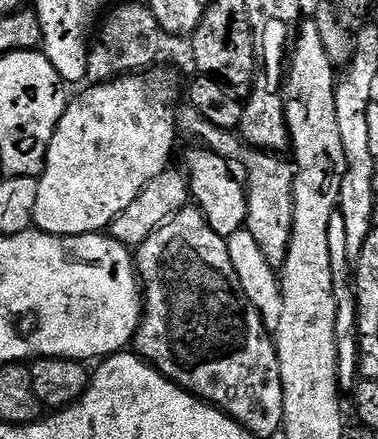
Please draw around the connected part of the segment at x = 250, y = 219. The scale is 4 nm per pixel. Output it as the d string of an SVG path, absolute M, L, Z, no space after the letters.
M185 105L180 108L179 127L184 134L186 131L187 134L194 135L200 146L234 164L241 163L240 170L243 172L243 182L249 196L247 201L249 212L245 218L245 227L251 233L251 237L255 237L259 249L263 249L263 257L267 257L270 265L275 269L281 268L287 257L293 218L295 217L295 205L293 204L294 168L288 162L285 164L281 160L284 158L280 154L259 151L255 147L243 145L242 140L234 132L224 131L211 125L211 121L207 121L191 106Z

